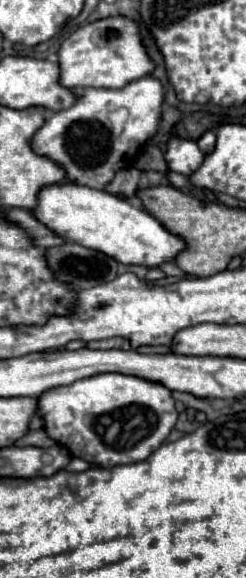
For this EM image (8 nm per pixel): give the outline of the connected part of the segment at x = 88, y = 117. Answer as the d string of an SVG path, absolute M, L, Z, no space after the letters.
M151 75L125 85L125 89L83 89L81 99L73 107L57 111L45 121L45 125L35 133L31 147L37 153L51 157L55 163L65 167L71 183L93 189L105 189L119 169L133 165L141 145L157 133L163 117L163 99L165 99L163 83Z

